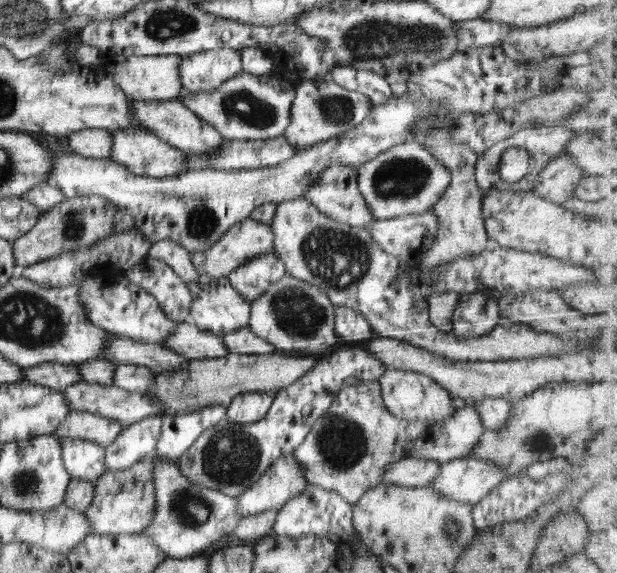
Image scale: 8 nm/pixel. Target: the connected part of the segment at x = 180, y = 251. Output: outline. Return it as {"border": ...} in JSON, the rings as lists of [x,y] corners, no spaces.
{"border":[[[159,240],[152,245],[148,256],[168,264],[185,284],[198,281],[198,271],[192,264],[190,253],[174,240]]]}

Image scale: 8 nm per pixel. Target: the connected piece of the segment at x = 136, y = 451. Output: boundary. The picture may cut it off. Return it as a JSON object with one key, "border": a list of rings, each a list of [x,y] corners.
{"border":[[[149,416],[123,426],[118,436],[105,447],[105,470],[124,470],[146,456],[151,457],[161,433],[162,417]]]}

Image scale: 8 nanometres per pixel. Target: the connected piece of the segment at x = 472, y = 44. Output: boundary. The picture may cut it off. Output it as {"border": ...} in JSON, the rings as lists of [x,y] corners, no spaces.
{"border":[[[482,18],[455,21],[455,31],[462,50],[500,45],[513,27]]]}

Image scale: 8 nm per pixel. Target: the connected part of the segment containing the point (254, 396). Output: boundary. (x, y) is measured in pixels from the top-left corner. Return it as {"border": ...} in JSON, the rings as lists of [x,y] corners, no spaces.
{"border":[[[260,391],[237,394],[228,405],[226,419],[240,424],[258,422],[266,416],[272,401],[268,393]]]}

